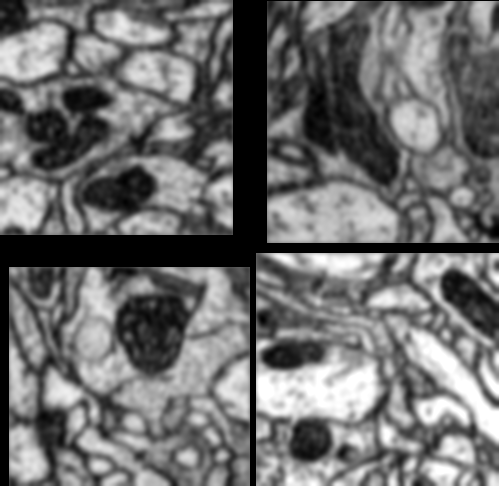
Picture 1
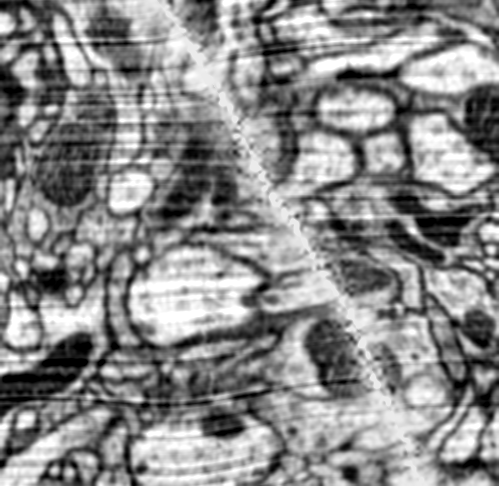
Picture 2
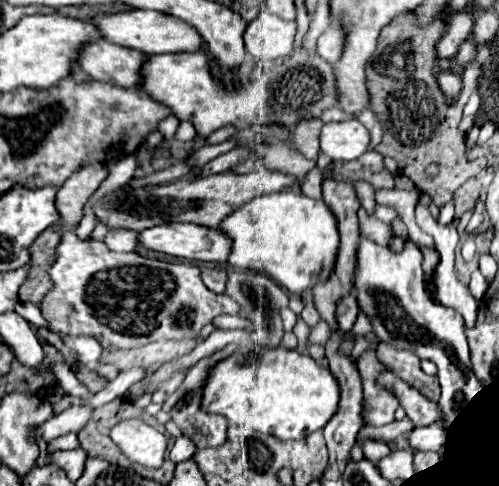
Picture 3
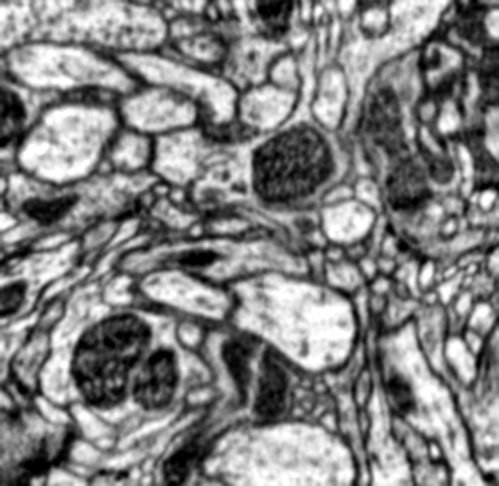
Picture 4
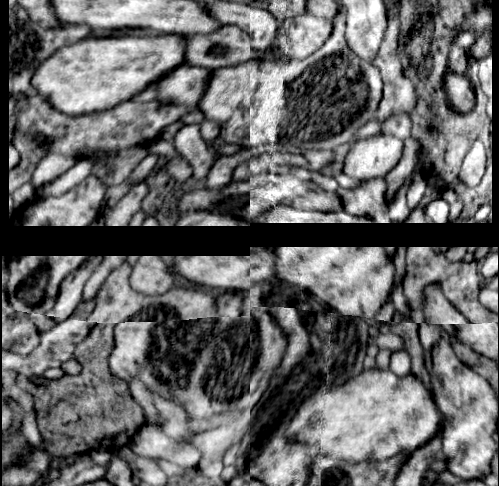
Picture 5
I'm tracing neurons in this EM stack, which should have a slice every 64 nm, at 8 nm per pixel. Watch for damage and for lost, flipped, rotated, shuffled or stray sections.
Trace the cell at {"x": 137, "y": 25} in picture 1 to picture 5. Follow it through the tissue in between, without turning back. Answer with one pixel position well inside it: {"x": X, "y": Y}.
{"x": 227, "y": 46}

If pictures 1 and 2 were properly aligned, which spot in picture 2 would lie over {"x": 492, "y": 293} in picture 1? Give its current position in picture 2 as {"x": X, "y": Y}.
{"x": 41, "y": 359}

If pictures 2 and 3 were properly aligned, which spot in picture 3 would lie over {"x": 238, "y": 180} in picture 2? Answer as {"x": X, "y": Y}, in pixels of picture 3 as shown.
{"x": 240, "y": 130}

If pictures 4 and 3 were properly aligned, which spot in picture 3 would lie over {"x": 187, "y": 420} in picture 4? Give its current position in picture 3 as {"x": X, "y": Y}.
{"x": 208, "y": 349}

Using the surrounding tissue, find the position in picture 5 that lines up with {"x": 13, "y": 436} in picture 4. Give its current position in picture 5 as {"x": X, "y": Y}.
{"x": 79, "y": 406}

